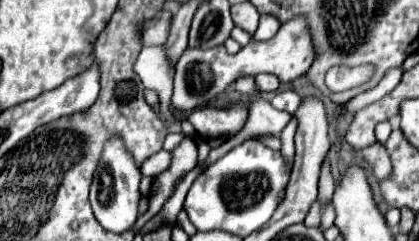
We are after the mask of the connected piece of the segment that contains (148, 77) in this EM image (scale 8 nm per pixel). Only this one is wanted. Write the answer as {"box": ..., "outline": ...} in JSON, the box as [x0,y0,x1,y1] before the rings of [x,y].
{"box":[133,46,173,108],"outline":[[[161,46],[143,48],[133,64],[135,74],[141,78],[145,88],[151,88],[159,94],[163,106],[169,108],[171,90],[173,90],[173,68],[167,70],[167,60],[163,58]]]}

